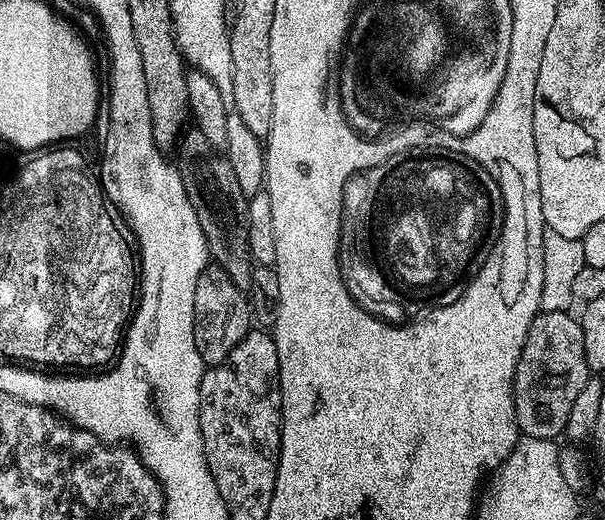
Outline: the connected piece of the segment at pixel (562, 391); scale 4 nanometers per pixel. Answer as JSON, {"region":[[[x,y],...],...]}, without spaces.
{"region":[[[540,311],[529,326],[513,382],[515,417],[523,436],[546,440],[562,437],[569,410],[573,410],[573,401],[577,399],[577,394],[581,394],[581,386],[585,386],[589,378],[583,326],[571,315],[570,311]]]}

